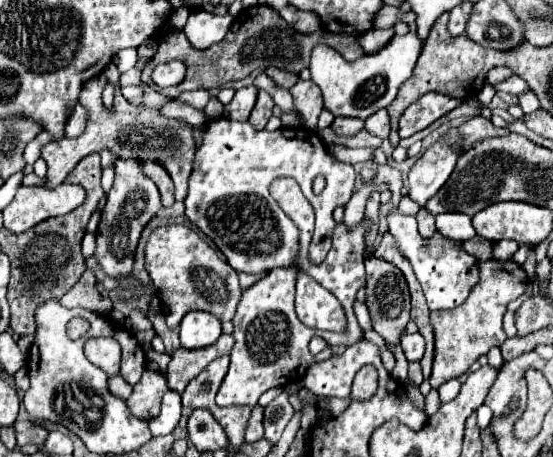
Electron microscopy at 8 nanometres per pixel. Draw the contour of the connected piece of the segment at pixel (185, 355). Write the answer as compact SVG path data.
M222 334L218 338L216 344L208 346L208 348L200 348L200 350L176 350L172 354L172 362L168 366L168 386L176 392L182 394L182 390L186 388L186 382L194 376L198 376L202 372L202 368L206 368L214 358L230 354L234 346L234 338L230 334Z

